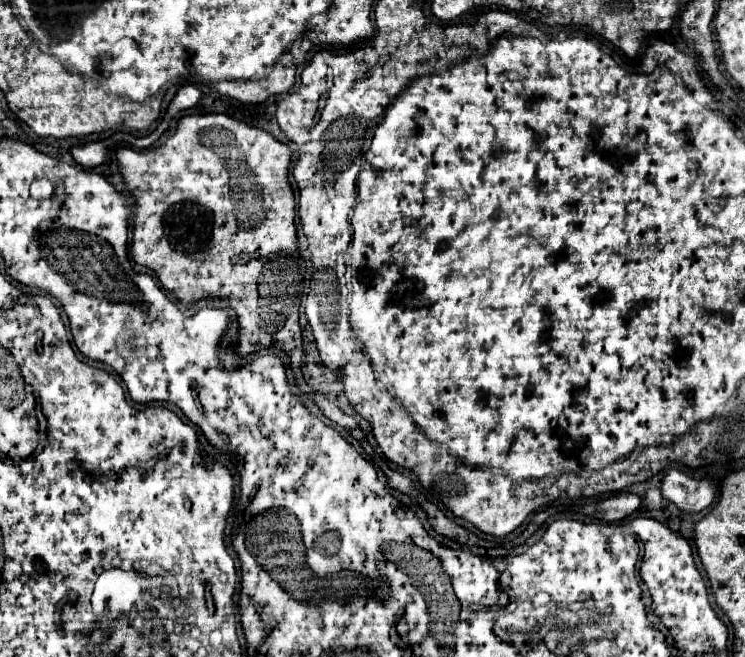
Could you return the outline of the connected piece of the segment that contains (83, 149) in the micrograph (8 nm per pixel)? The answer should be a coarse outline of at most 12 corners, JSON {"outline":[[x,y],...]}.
{"outline":[[85,142],[69,148],[83,168],[99,166],[107,150],[103,142]]}

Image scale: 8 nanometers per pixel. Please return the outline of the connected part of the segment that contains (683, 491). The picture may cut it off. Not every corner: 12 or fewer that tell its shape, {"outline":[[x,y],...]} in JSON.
{"outline":[[676,466],[663,478],[663,496],[685,512],[716,500],[711,479],[696,480]]}

